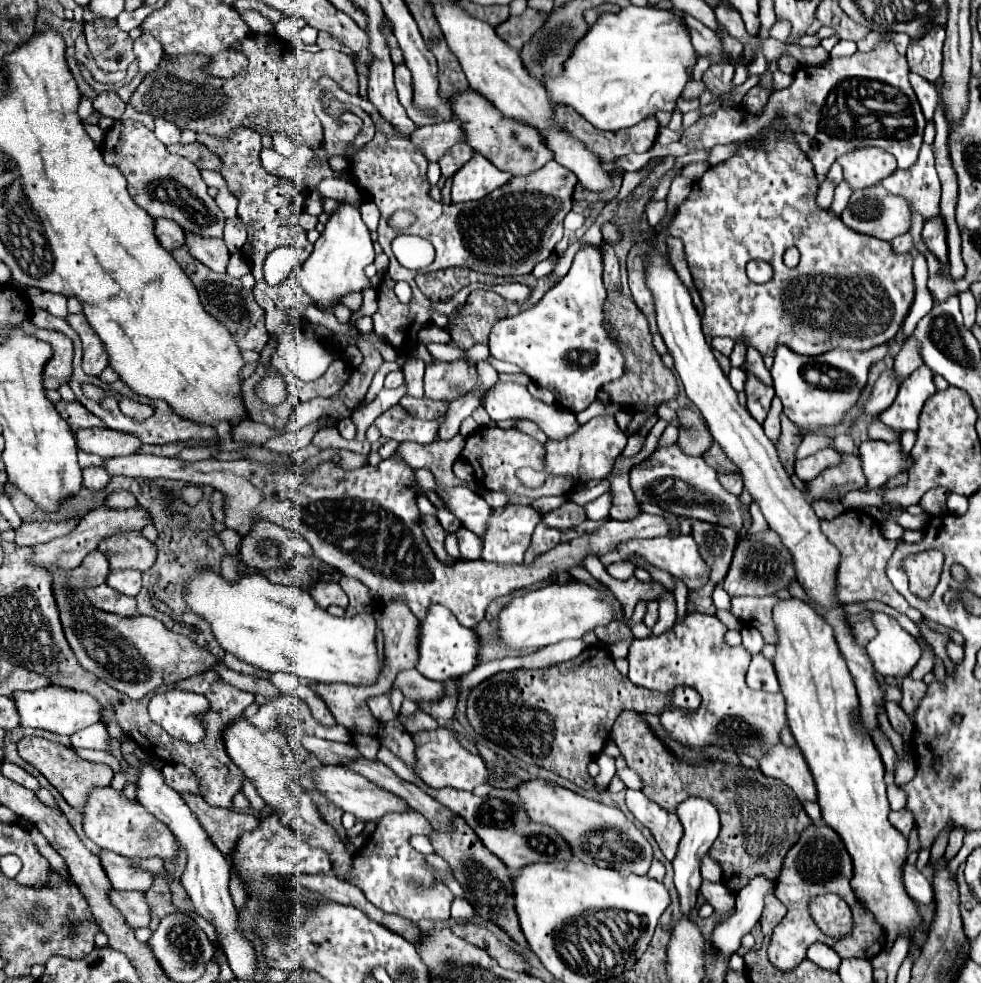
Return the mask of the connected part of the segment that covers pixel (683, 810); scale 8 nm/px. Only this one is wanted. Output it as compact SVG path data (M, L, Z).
M687 798L685 802L681 802L675 810L679 822L683 824L685 836L681 840L677 858L673 860L673 868L675 868L675 886L679 892L679 900L681 900L681 908L685 914L689 914L691 908L695 908L695 890L701 886L701 874L699 874L699 864L701 858L709 852L711 844L715 842L717 834L719 834L719 812L715 810L715 806L709 800L703 798Z

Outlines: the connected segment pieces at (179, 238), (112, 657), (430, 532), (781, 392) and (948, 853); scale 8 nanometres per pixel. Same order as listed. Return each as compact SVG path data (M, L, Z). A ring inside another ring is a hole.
M155 220L155 236L161 244L167 244L165 250L173 252L175 248L181 248L185 244L185 234L183 230L173 222L173 220Z
M93 550L83 558L79 568L53 574L53 592L61 612L63 632L77 658L77 662L101 678L105 684L127 694L133 700L141 700L145 694L181 682L185 678L203 674L219 664L209 650L185 640L181 634L167 630L159 620L149 616L117 618L115 614L97 610L85 596L85 586L99 586L109 574L109 562L103 552Z
M423 516L421 518L421 528L425 532L425 538L427 538L433 554L439 558L439 562L445 562L445 566L451 566L453 562L457 562L457 558L451 558L445 550L447 532L443 530L443 526L439 524L439 520L435 516Z
M779 346L771 376L775 382L775 394L783 402L783 414L805 434L841 424L843 416L857 404L861 390L867 384L871 362L885 358L885 354L887 346L877 346L869 352L835 348L821 356L799 356L785 346Z
M956 828L950 832L948 846L945 851L945 858L948 860L954 858L963 844L965 831L962 828Z

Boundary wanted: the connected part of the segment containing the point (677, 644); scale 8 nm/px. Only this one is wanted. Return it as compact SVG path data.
M701 612L689 614L669 632L631 644L627 658L629 680L659 692L669 692L675 686L685 684L701 694L701 708L693 714L683 710L665 710L659 714L663 730L685 748L719 746L761 760L773 744L781 744L781 730L787 726L785 698L783 694L751 690L745 684L751 654L743 646L729 648L723 642L725 632L727 628L717 616Z

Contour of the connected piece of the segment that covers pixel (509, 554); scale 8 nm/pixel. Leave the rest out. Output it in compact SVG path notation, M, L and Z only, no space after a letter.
M503 506L499 510L493 510L493 516L489 518L489 528L483 538L483 560L509 564L509 562L523 562L523 554L531 544L531 534L535 526L541 522L541 514L527 506Z

